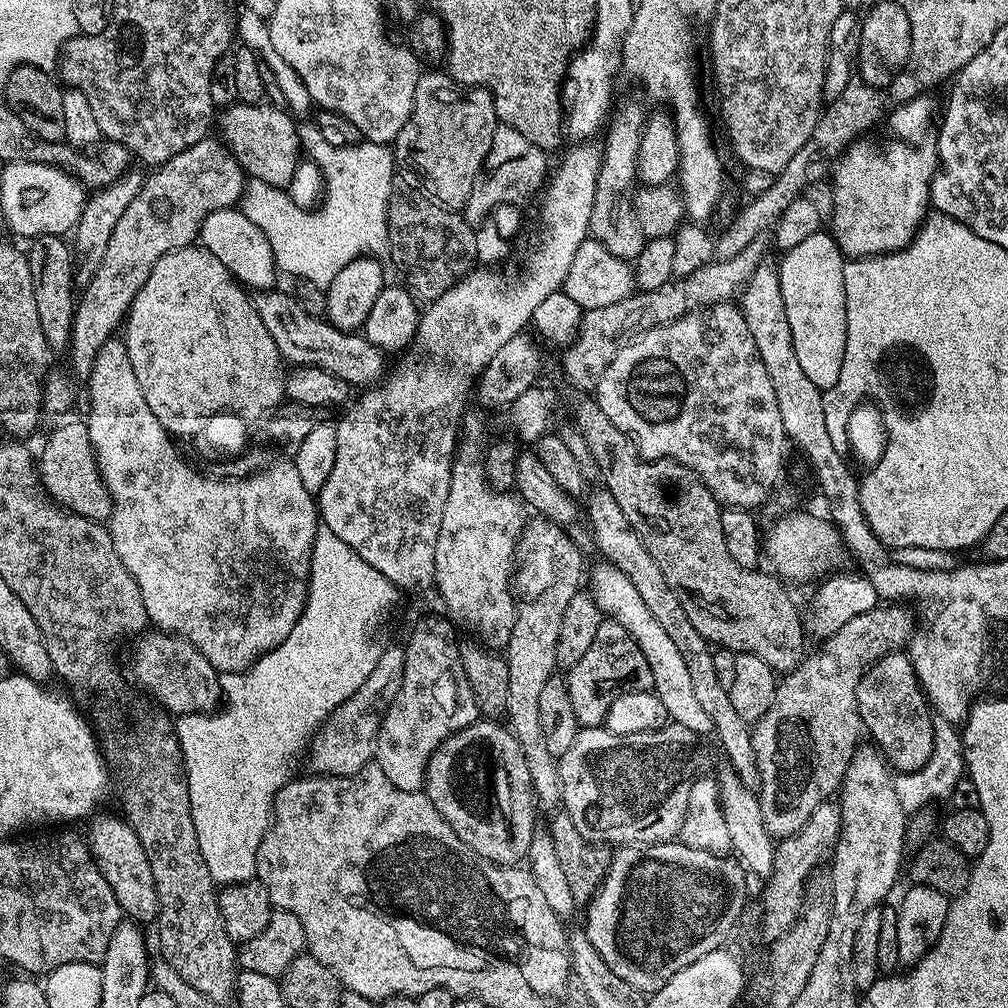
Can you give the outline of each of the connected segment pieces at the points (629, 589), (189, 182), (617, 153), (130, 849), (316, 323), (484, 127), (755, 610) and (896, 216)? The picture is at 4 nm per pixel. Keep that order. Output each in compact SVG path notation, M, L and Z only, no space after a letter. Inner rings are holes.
M600 562L592 572L590 591L594 602L598 602L600 611L605 617L618 622L618 626L622 626L622 630L626 630L626 634L634 638L646 662L650 662L650 674L654 674L652 688L662 706L666 706L669 721L686 726L688 730L694 730L700 736L707 737L712 732L712 723L710 717L706 715L706 710L702 710L694 695L690 674L686 671L686 661L682 659L678 646L674 646L674 642L666 635L666 629L658 623L658 618L654 618L646 602L642 602L642 594L638 594L634 582L630 582L630 578L626 578L626 574L622 574L622 570L618 570L612 564Z
M216 138L198 141L145 175L144 185L138 190L134 202L130 202L122 218L118 218L106 254L102 254L102 262L91 273L89 280L92 281L85 286L84 293L79 293L76 301L72 339L66 349L74 371L91 372L98 350L113 339L115 332L112 331L121 327L132 299L142 286L146 286L146 278L150 278L150 270L154 270L158 258L175 248L189 247L199 237L204 219L214 214L214 210L237 207L245 187L244 167Z
M628 100L621 106L612 129L608 133L607 131L603 133L605 136L594 194L594 210L590 214L588 227L591 239L606 246L606 250L610 250L610 254L614 254L616 258L629 262L635 262L638 254L642 254L646 243L642 226L638 226L638 218L634 218L632 205L632 194L638 184L636 178L638 142L644 132L645 123L646 108L643 108L636 100Z
M116 816L91 817L87 825L86 839L92 856L101 874L110 882L110 890L118 898L121 913L129 921L155 921L160 907L158 906L158 890L154 886L154 874L150 874L150 858L146 858L146 850L142 850L142 842L138 842L138 834L128 825L127 820ZM92 824L92 825L91 825Z
M271 288L253 295L253 304L262 318L267 332L274 338L281 357L295 367L320 368L334 374L350 386L368 388L377 385L385 375L383 349L374 346L362 334L343 332L327 319L308 314L303 304L294 296Z
M425 71L418 78L413 110L405 128L396 138L394 152L397 157L404 156L410 167L416 168L417 174L428 187L427 195L433 201L439 202L445 208L460 210L470 198L476 175L484 168L486 154L490 154L490 142L494 142L494 130L498 123L496 107L492 101L492 93L487 88L457 86L451 76L440 72Z
M594 398L577 402L574 427L582 434L585 444L589 447L590 454L594 454L594 462L600 468L603 487L607 488L608 492L614 494L614 500L618 502L622 514L626 514L626 522L630 522L630 526L638 534L638 538L642 538L646 550L650 550L650 558L654 558L654 562L658 562L658 570L662 570L666 582L671 588L676 589L680 605L686 610L686 618L690 618L690 622L694 622L694 630L698 630L698 634L702 634L702 638L707 640L709 645L716 648L726 648L729 652L737 654L745 652L746 654L754 654L754 658L762 658L762 662L766 662L766 666L770 666L773 672L777 674L793 672L806 655L806 647L804 648L806 633L804 631L801 609L799 607L796 609L796 604L792 601L791 594L783 588L785 585L775 575L763 576L760 570L743 568L738 566L738 562L734 562L734 558L730 558L730 554L726 550L726 538L722 538L722 518L720 517L722 505L716 501L712 491L700 481L700 477L687 468L686 465L680 464L676 460L650 460L641 456L636 441L622 430L618 430L618 426L614 426L614 422L610 422L610 418L606 418L606 414L602 414L600 404Z
M861 138L848 147L848 151L836 161L834 171L831 173L832 180L832 226L830 233L836 240L845 257L859 258L861 256L881 256L885 252L897 252L898 249L906 247L908 243L916 236L924 222L924 217L929 215L930 201L932 199L932 176L936 172L938 157L936 154L936 145L932 142L921 142L913 146L911 143L904 143L902 140L893 139L892 144L884 144L881 148L875 148L872 144L867 144L867 139Z

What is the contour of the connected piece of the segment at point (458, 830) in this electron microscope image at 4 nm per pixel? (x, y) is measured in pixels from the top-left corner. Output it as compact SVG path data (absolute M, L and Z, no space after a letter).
M480 718L475 724L446 738L446 742L442 742L430 758L423 791L430 802L434 802L438 814L446 818L454 834L458 834L458 838L462 838L462 842L466 842L466 846L482 858L501 866L516 866L527 857L532 837L538 832L536 797L532 795L532 779L524 751L503 723L492 718Z

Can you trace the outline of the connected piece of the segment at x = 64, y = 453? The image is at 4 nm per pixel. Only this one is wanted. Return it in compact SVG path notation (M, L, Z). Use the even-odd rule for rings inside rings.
M65 419L63 422L65 424L60 424L56 429L53 430L52 433L48 436L48 441L44 444L44 453L41 456L38 456L38 471L40 473L40 482L41 485L47 493L49 497L55 503L59 504L61 508L66 508L68 511L73 512L74 514L78 514L79 516L85 516L86 518L90 518L91 520L98 520L101 522L107 521L109 517L112 515L112 499L110 498L110 494L108 493L108 487L104 484L104 479L102 478L102 474L98 470L98 462L96 461L96 451L94 450L94 446L90 442L90 434L88 433L87 423L83 419L80 420L68 420Z

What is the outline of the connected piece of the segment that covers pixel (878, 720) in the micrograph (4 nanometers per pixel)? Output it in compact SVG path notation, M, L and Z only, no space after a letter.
M907 651L888 652L878 662L874 662L868 667L868 671L858 682L856 697L863 731L867 735L869 732L876 739L873 740L875 747L880 749L885 761L900 774L916 772L920 767L925 766L934 750L934 726L932 725L934 716L923 689L916 679L912 657L908 655Z

